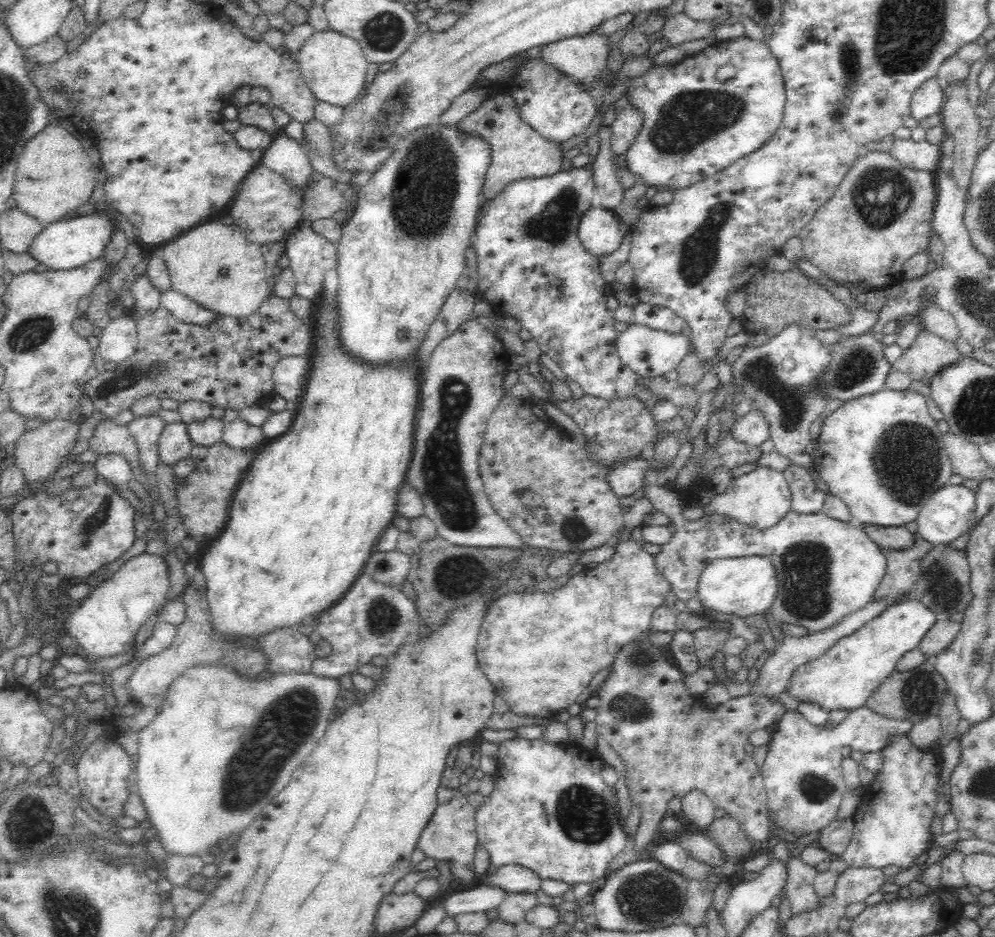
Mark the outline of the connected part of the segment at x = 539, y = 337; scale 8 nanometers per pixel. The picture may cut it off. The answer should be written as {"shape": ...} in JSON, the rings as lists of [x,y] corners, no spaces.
{"shape":[[[568,165],[567,169],[552,176],[512,182],[497,198],[484,203],[472,239],[478,261],[476,294],[490,302],[496,316],[514,317],[527,332],[527,337],[534,339],[541,352],[554,360],[567,378],[577,382],[582,392],[594,398],[612,400],[630,396],[638,384],[638,375],[618,356],[615,318],[606,307],[607,298],[614,295],[615,290],[602,278],[598,257],[590,254],[578,238],[578,224],[591,208],[593,191],[590,167]]]}

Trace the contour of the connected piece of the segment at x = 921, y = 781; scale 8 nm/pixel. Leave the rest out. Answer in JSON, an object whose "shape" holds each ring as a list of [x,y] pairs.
{"shape":[[[906,734],[897,735],[890,744],[880,751],[883,755],[882,769],[875,775],[867,777],[861,793],[861,805],[858,806],[854,821],[853,837],[846,850],[838,858],[844,860],[848,867],[858,868],[884,868],[885,866],[898,866],[899,869],[908,870],[914,866],[914,860],[923,852],[931,848],[932,835],[930,824],[935,817],[937,803],[937,788],[941,774],[942,755],[936,751],[920,750],[914,746]]]}

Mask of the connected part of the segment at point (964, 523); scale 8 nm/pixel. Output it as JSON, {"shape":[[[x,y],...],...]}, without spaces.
{"shape":[[[961,484],[946,485],[933,492],[916,518],[917,533],[933,545],[950,544],[974,524],[975,492]]]}

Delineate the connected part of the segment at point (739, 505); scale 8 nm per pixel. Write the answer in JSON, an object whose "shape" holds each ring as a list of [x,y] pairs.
{"shape":[[[758,466],[751,472],[732,478],[725,491],[715,493],[712,502],[702,508],[704,514],[724,514],[744,525],[765,529],[777,523],[791,509],[791,498],[789,484],[782,472]]]}

